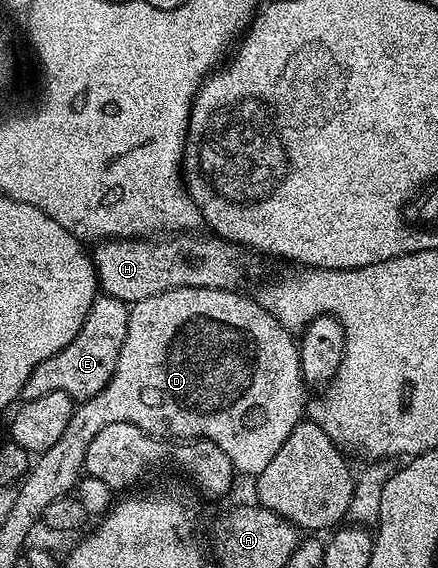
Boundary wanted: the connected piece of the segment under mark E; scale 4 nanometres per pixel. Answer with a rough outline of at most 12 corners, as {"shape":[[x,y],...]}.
{"shape":[[91,304],[79,336],[31,372],[21,398],[103,392],[119,364],[129,306]]}

